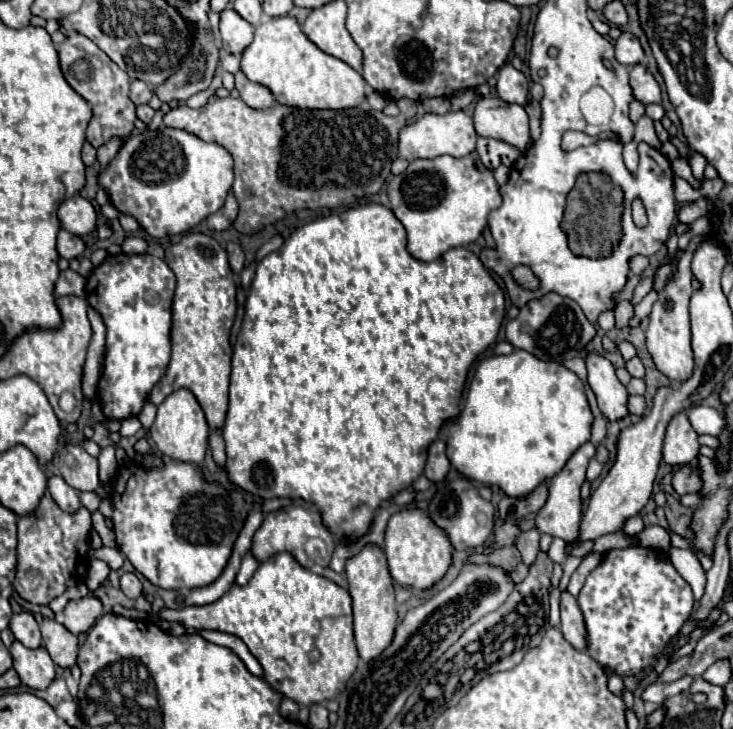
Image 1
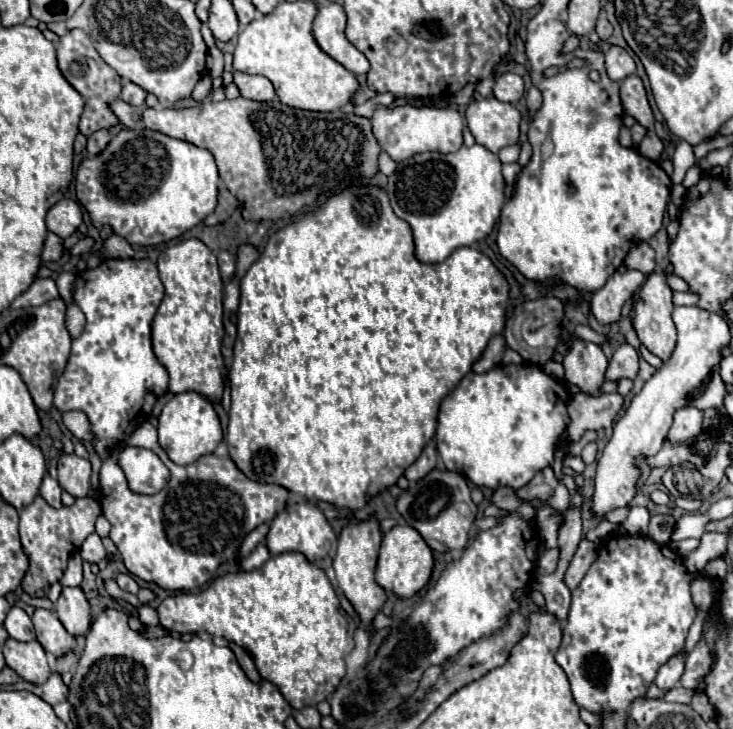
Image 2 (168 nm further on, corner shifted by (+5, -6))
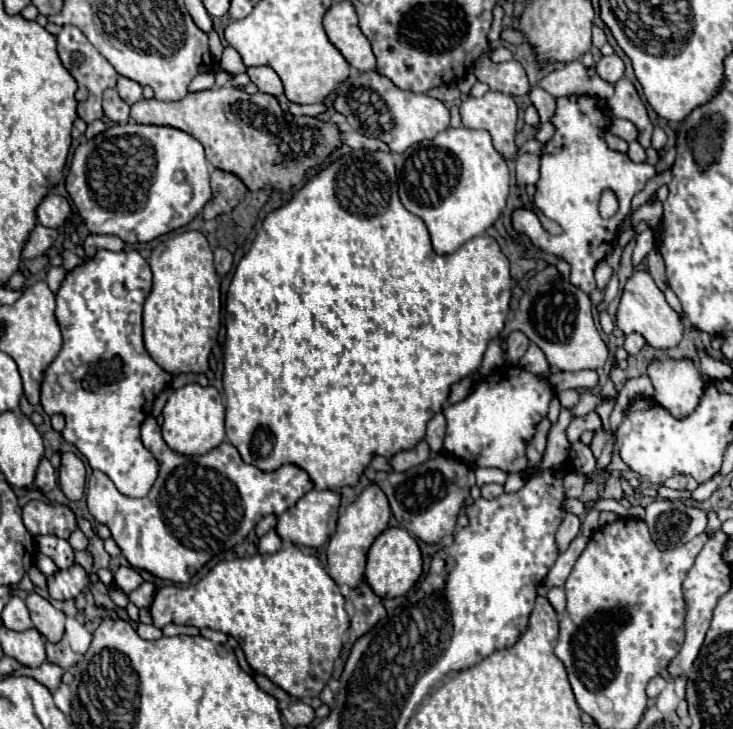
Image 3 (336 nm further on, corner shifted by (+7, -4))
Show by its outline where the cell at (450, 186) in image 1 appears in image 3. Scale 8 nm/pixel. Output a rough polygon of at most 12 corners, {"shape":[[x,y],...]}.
{"shape":[[486,131],[394,155],[438,255],[496,223],[508,167]]}

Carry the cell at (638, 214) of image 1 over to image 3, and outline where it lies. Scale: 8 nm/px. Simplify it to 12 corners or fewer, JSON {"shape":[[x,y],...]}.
{"shape":[[612,119],[608,131],[628,143],[636,141],[638,129],[626,119]]}

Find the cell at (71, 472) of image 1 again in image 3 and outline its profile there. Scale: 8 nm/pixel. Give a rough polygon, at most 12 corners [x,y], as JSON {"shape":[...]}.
{"shape":[[62,453],[58,481],[70,501],[84,495],[86,467],[76,453]]}

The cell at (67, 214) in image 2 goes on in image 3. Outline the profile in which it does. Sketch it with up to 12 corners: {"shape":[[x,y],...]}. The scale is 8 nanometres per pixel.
{"shape":[[46,195],[36,209],[38,223],[62,227],[72,209],[68,199]]}

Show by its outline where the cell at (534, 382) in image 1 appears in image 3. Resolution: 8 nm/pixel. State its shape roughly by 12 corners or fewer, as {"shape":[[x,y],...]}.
{"shape":[[518,365],[444,407],[444,451],[524,473],[554,389]]}

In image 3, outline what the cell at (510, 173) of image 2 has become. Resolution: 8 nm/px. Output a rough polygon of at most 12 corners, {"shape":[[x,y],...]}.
{"shape":[[488,91],[460,105],[466,129],[486,129],[504,159],[541,155],[543,143],[516,145],[518,109],[510,95]]}

